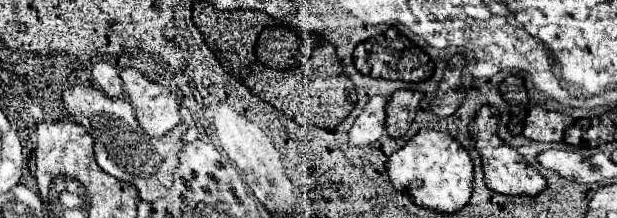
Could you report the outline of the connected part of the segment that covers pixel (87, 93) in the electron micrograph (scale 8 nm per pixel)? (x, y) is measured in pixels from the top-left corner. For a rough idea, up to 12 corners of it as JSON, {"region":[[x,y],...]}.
{"region":[[95,87],[61,99],[105,173],[143,201],[167,193],[185,145],[153,139],[127,99]]}

